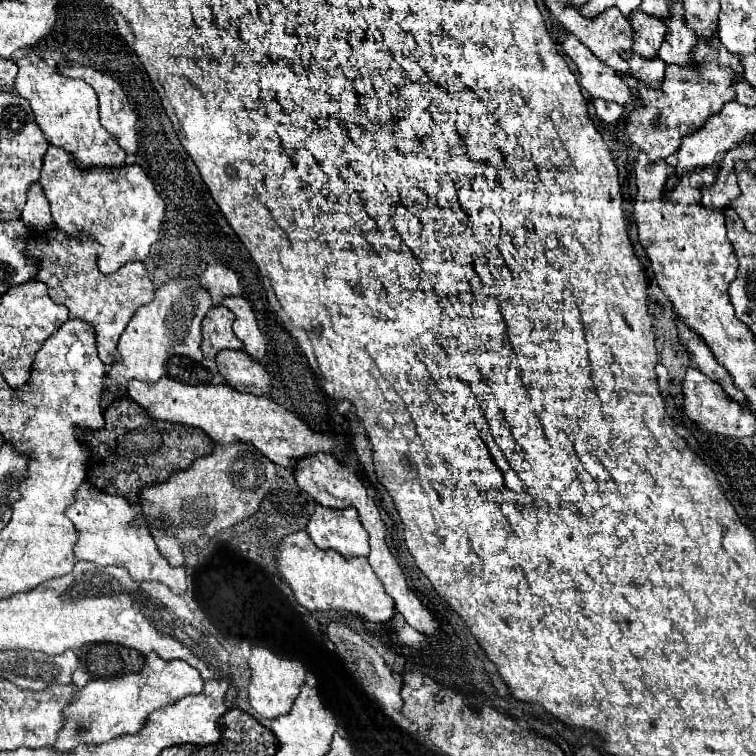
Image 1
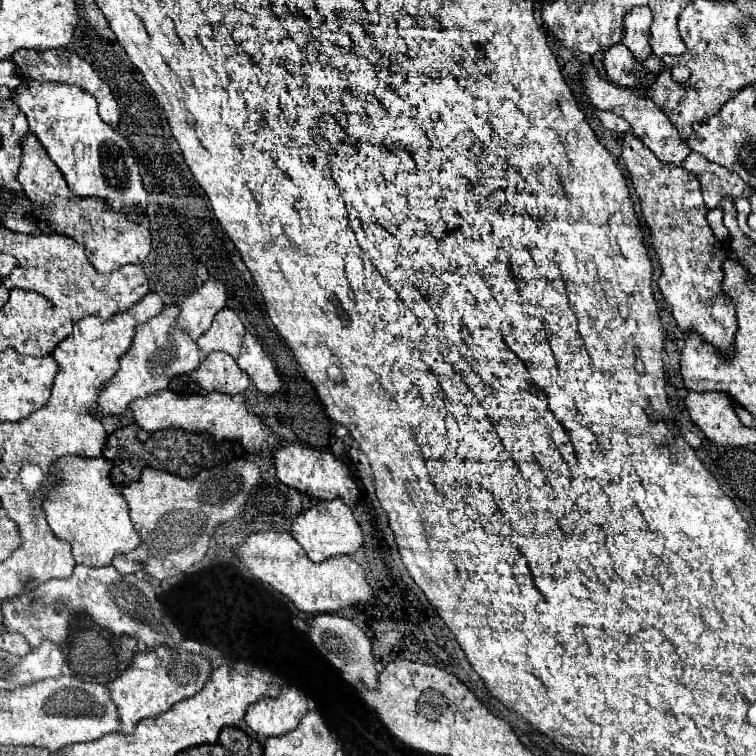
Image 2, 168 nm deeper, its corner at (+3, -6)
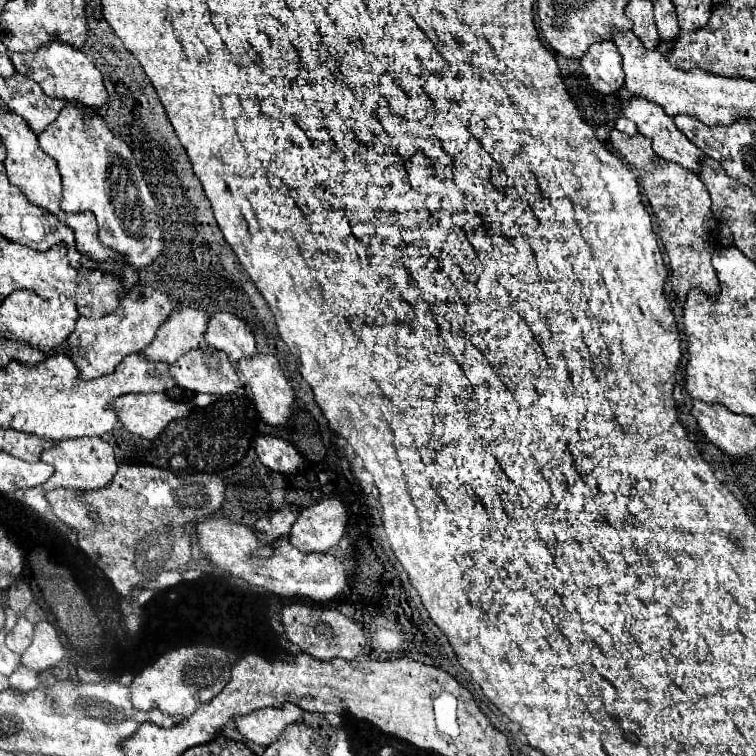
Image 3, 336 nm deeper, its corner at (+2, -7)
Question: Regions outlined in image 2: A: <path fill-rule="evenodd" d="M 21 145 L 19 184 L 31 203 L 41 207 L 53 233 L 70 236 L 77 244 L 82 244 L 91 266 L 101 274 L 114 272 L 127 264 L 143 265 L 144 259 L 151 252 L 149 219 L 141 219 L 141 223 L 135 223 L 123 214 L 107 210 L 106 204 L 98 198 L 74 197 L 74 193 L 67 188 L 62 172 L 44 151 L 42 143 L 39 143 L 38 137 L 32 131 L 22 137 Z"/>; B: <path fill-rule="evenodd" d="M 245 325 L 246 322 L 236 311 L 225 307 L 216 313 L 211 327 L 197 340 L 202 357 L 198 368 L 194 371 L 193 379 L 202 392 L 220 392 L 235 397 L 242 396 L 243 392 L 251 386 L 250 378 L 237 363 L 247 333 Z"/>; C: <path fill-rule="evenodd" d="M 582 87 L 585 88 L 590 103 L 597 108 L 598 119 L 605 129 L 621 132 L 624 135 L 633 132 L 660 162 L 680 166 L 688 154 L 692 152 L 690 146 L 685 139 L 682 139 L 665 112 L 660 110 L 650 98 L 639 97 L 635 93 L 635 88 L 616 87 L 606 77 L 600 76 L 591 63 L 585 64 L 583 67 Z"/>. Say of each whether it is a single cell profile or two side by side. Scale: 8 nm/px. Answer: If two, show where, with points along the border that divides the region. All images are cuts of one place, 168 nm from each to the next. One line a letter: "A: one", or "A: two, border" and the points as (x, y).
A: one
B: two, border (202, 355), (219, 349), (236, 359)
C: two, border (597, 111), (606, 110), (621, 116), (629, 124), (632, 131)

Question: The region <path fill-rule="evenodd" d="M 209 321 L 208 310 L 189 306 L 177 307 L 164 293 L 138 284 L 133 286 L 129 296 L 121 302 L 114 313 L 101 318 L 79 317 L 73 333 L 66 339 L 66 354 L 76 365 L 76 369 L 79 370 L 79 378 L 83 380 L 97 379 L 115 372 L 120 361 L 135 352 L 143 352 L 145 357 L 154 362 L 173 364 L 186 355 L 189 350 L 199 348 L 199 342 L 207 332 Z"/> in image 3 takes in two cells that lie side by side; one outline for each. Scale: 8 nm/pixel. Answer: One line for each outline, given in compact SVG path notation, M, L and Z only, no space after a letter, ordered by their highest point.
M138 284L133 286L129 296L114 313L101 318L79 317L73 333L66 339L66 354L79 370L79 378L90 380L109 375L131 353L144 351L155 340L159 326L169 318L175 308L176 304L164 293Z
M178 306L159 326L155 340L142 352L154 362L173 364L189 350L199 348L209 321L210 314L204 308Z

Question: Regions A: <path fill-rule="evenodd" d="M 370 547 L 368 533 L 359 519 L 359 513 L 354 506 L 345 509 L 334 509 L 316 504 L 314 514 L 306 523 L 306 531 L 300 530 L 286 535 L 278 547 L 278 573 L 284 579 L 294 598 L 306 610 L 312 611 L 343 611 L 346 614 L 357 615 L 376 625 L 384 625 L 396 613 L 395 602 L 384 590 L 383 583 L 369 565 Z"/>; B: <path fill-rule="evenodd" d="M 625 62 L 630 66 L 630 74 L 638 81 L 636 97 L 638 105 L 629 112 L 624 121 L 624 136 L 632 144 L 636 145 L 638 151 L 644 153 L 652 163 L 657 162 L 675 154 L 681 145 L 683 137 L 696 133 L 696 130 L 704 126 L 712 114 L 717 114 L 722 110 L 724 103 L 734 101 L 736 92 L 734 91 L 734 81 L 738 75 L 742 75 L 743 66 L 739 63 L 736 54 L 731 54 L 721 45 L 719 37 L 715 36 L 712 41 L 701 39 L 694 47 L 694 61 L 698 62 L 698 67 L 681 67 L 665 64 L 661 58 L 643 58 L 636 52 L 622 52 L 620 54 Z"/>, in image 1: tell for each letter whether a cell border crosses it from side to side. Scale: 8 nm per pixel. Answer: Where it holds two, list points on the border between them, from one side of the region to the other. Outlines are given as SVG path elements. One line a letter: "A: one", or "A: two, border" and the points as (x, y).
A: two, border (306, 531), (310, 539), (321, 548), (333, 549), (346, 557), (361, 555), (365, 557)
B: two, border (667, 64), (664, 69), (662, 86), (659, 89), (650, 87), (645, 83), (639, 84)

